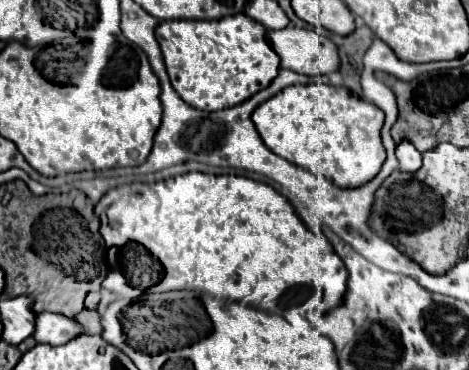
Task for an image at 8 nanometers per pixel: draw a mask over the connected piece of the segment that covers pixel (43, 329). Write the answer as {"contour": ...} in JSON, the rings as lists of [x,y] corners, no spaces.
{"contour":[[[55,312],[37,314],[33,338],[41,344],[61,346],[61,344],[67,344],[69,340],[77,338],[79,334],[83,334],[83,326],[75,318],[67,318],[67,316],[55,314]]]}

